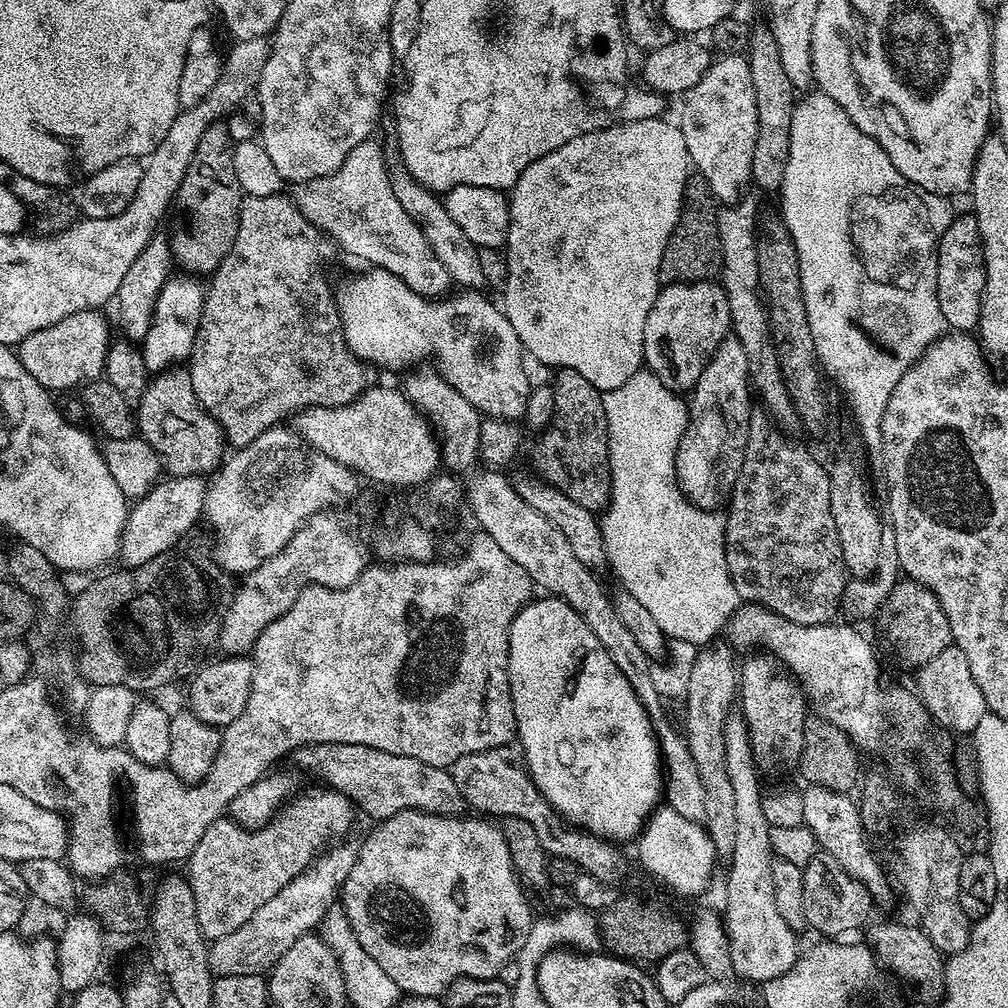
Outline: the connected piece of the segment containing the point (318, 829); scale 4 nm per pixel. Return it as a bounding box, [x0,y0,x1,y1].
[186,787,352,940]

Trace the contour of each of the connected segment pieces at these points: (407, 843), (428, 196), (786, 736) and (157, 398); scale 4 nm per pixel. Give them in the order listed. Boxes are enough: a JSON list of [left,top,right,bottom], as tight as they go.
[[342,812,534,997],[383,143,485,290],[738,654,806,774],[134,366,226,477]]

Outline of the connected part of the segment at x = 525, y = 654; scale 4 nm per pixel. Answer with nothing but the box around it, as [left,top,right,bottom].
[508,595,664,841]

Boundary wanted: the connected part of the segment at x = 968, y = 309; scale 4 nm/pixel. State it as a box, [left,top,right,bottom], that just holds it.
[938,214,986,333]

